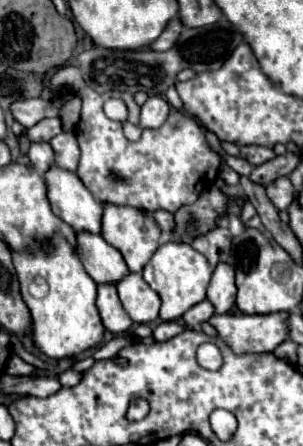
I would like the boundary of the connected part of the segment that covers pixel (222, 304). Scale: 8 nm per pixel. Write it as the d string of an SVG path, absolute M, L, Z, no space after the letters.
M230 264L216 266L208 286L208 300L212 302L216 314L226 314L234 306L236 282L234 282L234 270Z

